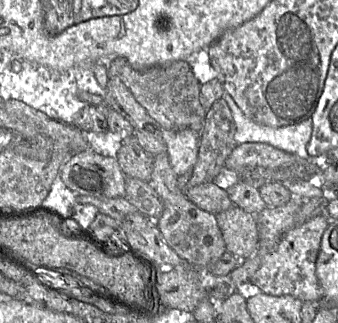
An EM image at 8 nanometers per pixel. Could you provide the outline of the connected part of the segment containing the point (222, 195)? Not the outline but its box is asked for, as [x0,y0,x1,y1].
[184,182,234,214]

